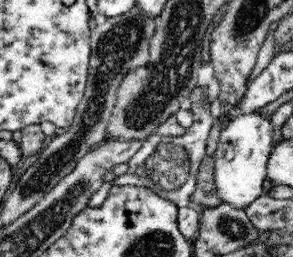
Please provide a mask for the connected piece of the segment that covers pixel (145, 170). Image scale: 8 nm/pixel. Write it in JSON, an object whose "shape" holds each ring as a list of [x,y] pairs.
{"shape":[[[199,83],[194,86],[187,99],[190,100],[193,124],[187,128],[186,133],[181,136],[163,136],[154,133],[145,137],[139,150],[127,161],[127,172],[116,176],[111,181],[104,181],[100,189],[90,197],[89,206],[100,208],[108,199],[112,187],[122,187],[122,185],[145,187],[158,197],[170,201],[170,204],[174,204],[178,209],[193,205],[190,197],[196,189],[198,168],[202,159],[206,157],[210,129],[214,127],[216,120],[210,114],[211,101],[208,100],[204,86],[199,85]]]}

